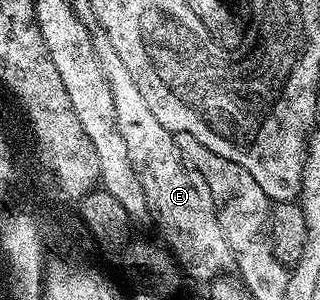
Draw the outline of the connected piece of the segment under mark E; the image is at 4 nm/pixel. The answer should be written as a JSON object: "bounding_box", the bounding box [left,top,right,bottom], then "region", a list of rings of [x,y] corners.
{"bounding_box":[93,31,233,282],"region":[[[94,31],[93,45],[107,78],[107,86],[111,86],[115,120],[119,134],[123,134],[123,142],[127,145],[127,158],[131,158],[131,166],[135,166],[135,174],[143,186],[145,200],[149,203],[149,212],[157,219],[165,235],[164,243],[168,251],[183,272],[185,267],[187,275],[204,282],[216,280],[230,271],[233,255],[227,246],[227,238],[223,238],[223,226],[219,226],[215,202],[207,182],[203,182],[203,178],[181,159],[174,133],[168,132],[163,122],[159,122],[159,118],[155,118],[155,113],[147,107],[139,86],[135,86],[115,46],[111,46],[111,38],[107,38],[103,31]]]}

